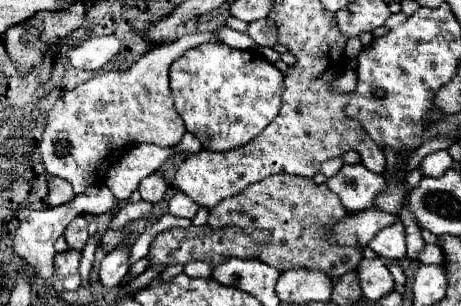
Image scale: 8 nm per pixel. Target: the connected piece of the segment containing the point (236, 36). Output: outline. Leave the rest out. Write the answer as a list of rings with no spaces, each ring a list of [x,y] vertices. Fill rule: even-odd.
[[[220,26],[214,30],[214,34],[220,38],[220,42],[224,42],[230,48],[238,48],[238,50],[250,50],[252,48],[252,50],[256,50],[256,44],[244,32],[236,32],[228,26]]]

